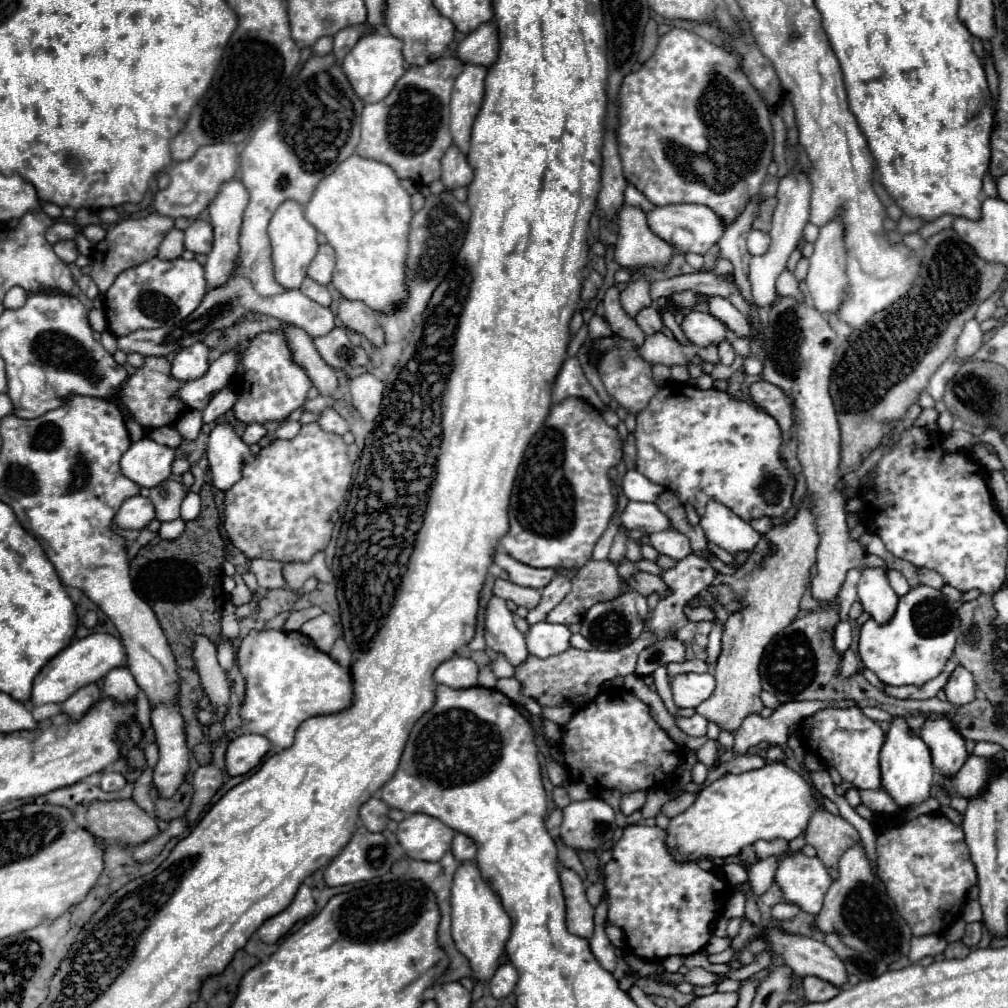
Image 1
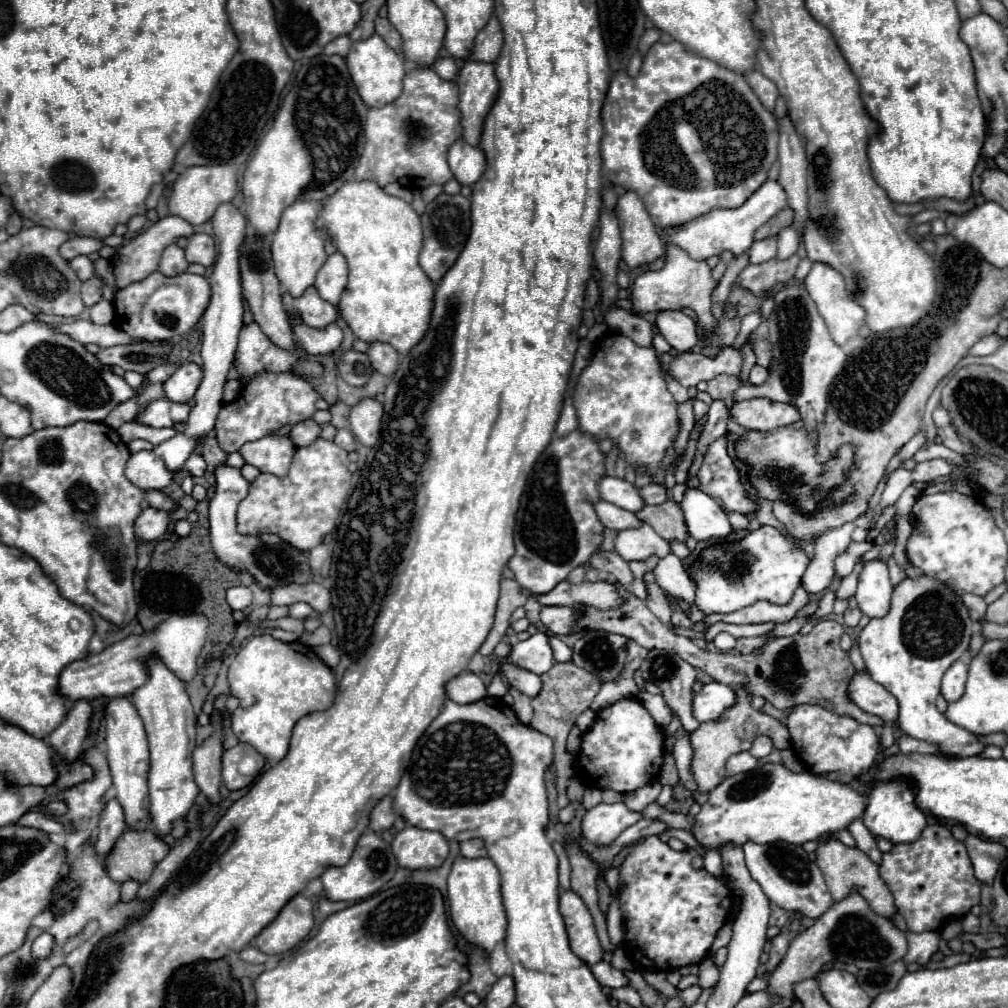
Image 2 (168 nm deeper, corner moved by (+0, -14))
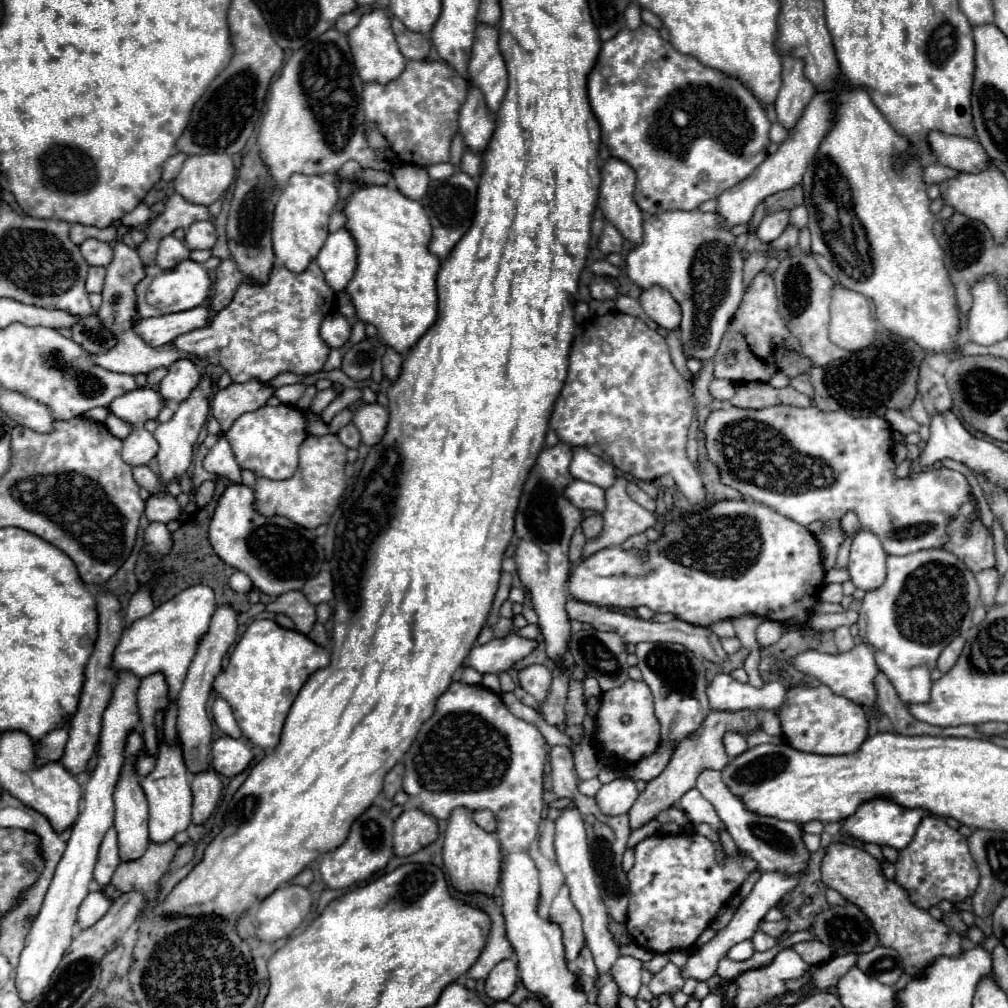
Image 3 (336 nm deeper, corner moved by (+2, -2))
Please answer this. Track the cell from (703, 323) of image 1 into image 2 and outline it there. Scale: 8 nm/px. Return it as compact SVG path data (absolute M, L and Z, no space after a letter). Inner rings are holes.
M678 310L660 312L656 318L656 328L678 352L690 352L700 342L696 322Z

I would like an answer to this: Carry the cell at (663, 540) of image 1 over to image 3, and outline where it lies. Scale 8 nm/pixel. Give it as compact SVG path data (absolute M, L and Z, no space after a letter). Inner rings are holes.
M618 478L614 486L606 490L606 510L602 512L604 528L596 538L586 540L580 560L586 560L602 548L620 546L628 536L644 532L656 524L654 514L644 510L626 494L626 484L624 478Z

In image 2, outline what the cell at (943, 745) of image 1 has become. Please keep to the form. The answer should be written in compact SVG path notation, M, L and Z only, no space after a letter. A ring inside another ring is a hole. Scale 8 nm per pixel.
M922 574L918 580L906 578L900 582L894 588L886 618L872 618L858 638L866 672L874 682L894 694L900 704L898 726L916 740L936 744L938 752L948 758L976 756L986 748L974 734L954 726L936 710L942 676L968 650L974 630L976 626L966 606L958 600L958 594Z

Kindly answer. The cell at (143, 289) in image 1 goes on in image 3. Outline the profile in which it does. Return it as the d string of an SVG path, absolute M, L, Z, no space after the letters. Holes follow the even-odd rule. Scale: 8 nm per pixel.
M184 260L176 264L172 270L162 270L158 266L148 266L146 268L146 278L138 284L136 294L138 294L138 312L142 318L150 316L162 316L162 314L172 314L172 312L184 312L192 310L208 298L212 282L206 272L206 268L194 260Z

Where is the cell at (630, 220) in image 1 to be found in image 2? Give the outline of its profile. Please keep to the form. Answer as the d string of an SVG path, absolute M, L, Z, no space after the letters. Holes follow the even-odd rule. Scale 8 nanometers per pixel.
M634 192L620 196L616 214L622 232L622 260L628 268L640 268L664 256L664 242Z

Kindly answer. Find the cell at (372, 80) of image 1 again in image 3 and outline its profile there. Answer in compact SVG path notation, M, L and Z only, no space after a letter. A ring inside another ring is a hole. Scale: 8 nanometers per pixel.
M374 8L366 12L360 20L360 24L348 32L348 42L350 50L354 56L354 66L364 82L390 82L392 78L398 78L406 66L406 58L402 56L396 36L392 32L392 22L390 14L384 8Z

